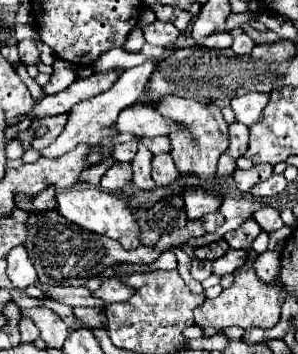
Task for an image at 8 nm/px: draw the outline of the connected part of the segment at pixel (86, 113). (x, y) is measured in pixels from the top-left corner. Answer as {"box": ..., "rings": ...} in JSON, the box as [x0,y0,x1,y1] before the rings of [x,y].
{"box":[41,62,155,158],"rings":[[[145,62],[141,66],[127,68],[111,90],[107,90],[107,92],[103,92],[103,94],[99,94],[99,96],[95,96],[91,100],[85,100],[85,102],[77,104],[71,110],[69,120],[67,120],[67,126],[63,128],[63,132],[57,136],[57,140],[53,144],[49,144],[47,148],[41,150],[41,156],[45,156],[45,158],[59,158],[59,156],[67,154],[69,150],[73,150],[75,146],[79,146],[79,144],[89,144],[89,146],[91,144],[101,144],[105,138],[117,136],[117,134],[113,134],[113,124],[115,124],[113,118],[117,118],[123,108],[127,108],[127,106],[131,106],[131,104],[137,102],[137,98],[141,96],[147,80],[151,78],[153,70],[155,70],[155,64],[153,62]]]}

